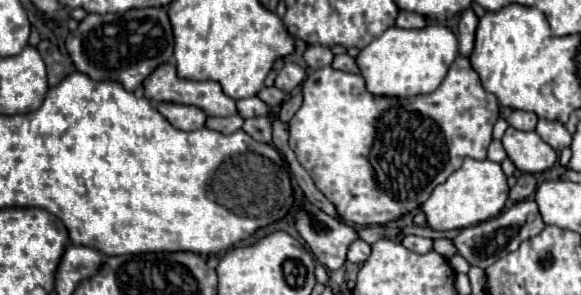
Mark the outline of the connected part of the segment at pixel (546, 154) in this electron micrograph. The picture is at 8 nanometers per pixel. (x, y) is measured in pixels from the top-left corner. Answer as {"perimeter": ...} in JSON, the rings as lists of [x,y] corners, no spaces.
{"perimeter":[[[508,127],[502,137],[502,145],[514,165],[524,173],[542,173],[558,161],[556,149],[544,143],[534,131],[518,131]]]}

